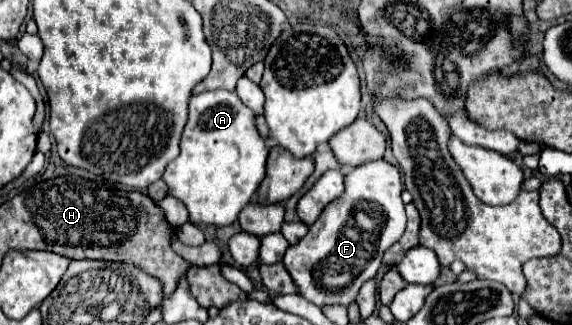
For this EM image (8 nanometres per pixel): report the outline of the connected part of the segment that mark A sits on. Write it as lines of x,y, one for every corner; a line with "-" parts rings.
214,90
190,98
190,116
180,142
180,156
166,166
164,180
170,188
170,196
182,200
190,212
190,222
230,226
240,210
252,200
260,182
266,176
268,148
264,138
256,130
256,114
244,106
236,92

